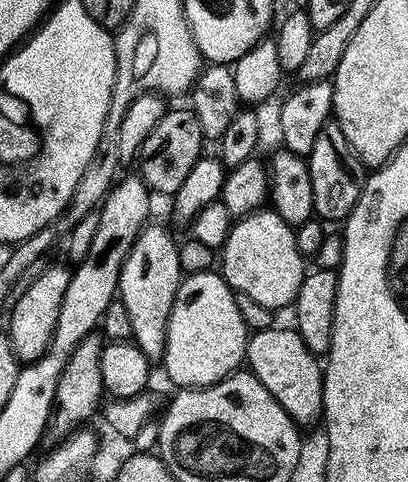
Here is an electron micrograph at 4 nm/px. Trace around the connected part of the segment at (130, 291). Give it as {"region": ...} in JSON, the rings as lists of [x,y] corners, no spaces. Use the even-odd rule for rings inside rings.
{"region":[[[144,226],[135,239],[131,252],[125,257],[120,269],[117,297],[125,305],[125,313],[129,313],[129,325],[133,325],[131,339],[139,347],[141,353],[150,361],[162,360],[167,348],[167,326],[173,309],[175,294],[179,288],[181,272],[179,270],[179,243],[163,227]]]}

